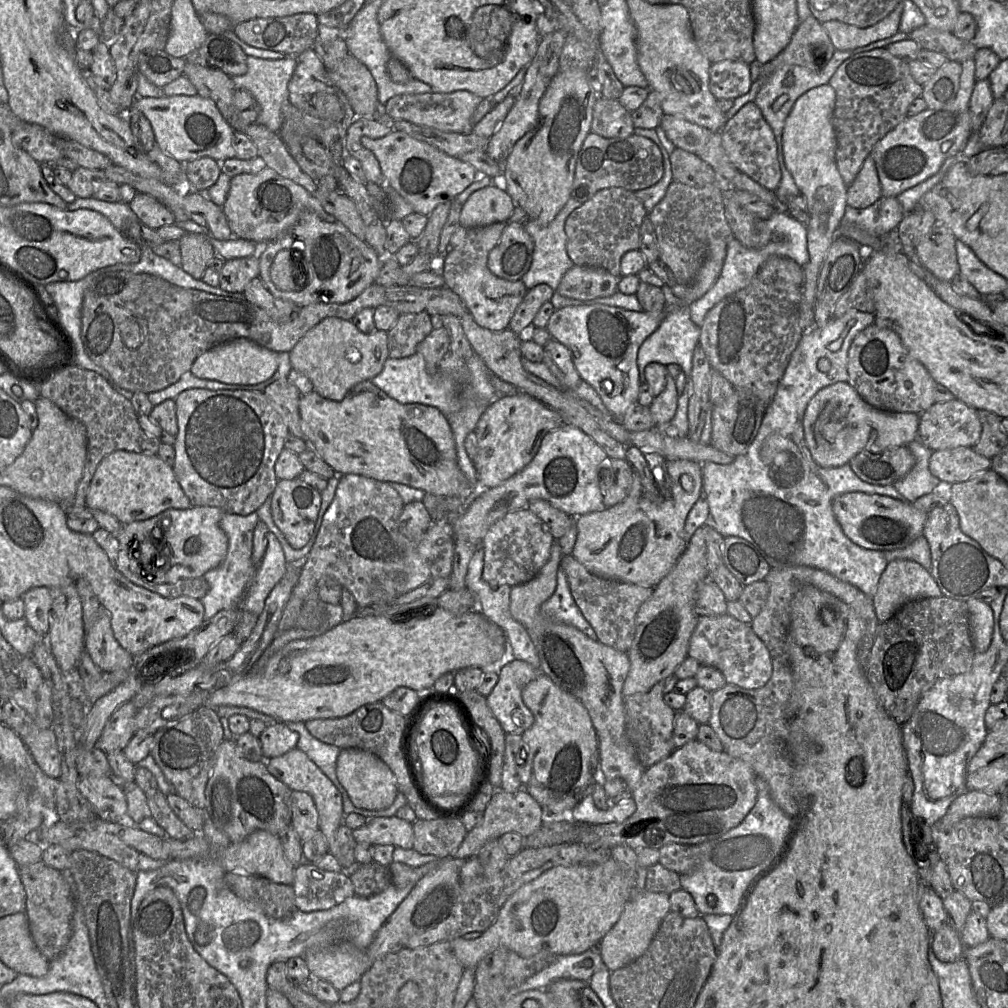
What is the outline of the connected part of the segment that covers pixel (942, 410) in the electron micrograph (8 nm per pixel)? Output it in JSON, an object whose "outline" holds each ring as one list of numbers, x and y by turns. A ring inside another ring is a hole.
{"outline":[[953,399,947,402,935,403,928,410,919,414,916,441,932,452,959,447,973,448,980,438,981,431,982,426,977,410]]}

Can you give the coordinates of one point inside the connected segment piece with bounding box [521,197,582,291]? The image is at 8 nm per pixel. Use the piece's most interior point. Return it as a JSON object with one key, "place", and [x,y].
{"place":[550,261]}

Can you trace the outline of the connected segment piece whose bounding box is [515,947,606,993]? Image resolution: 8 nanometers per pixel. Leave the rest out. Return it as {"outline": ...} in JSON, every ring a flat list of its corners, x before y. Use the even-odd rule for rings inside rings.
{"outline":[[593,947,581,954,559,956,551,965,529,977,515,988,515,992,533,989,547,989,560,979,577,979,589,981,592,975,606,967,601,953]]}

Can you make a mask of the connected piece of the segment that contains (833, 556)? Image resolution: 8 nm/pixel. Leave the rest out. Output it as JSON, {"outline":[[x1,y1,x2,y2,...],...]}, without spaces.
{"outline":[[853,309,839,318,831,318,823,327,812,327,806,331,791,355,748,450,736,456,730,464,702,463,703,492,710,510,709,523,721,535,747,540,771,568,808,566,820,569,871,597,890,561,912,560,930,572,929,544,924,536,920,536,904,548,880,551,852,542,833,513,832,502,837,496,863,492,907,501,892,485,879,486,862,481,848,464,834,468,818,465,806,444,803,419,808,403,820,389,848,382,850,346,855,337,874,322,874,314]]}

